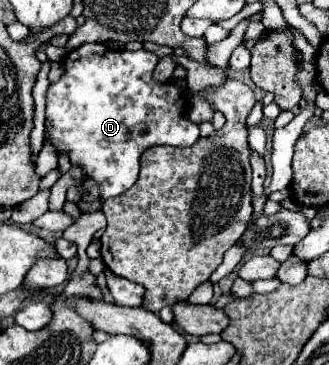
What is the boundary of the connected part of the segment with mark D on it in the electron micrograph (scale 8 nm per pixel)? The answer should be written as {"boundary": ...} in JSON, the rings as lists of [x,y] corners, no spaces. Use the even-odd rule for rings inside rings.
{"boundary":[[[83,43],[65,59],[65,73],[59,81],[49,85],[47,91],[47,121],[51,125],[49,137],[59,153],[67,151],[71,163],[79,165],[89,177],[101,185],[101,199],[117,197],[127,191],[139,175],[139,159],[147,147],[173,145],[189,147],[199,139],[199,127],[187,119],[185,91],[173,83],[155,83],[151,73],[159,57],[145,49],[139,51],[113,51],[103,43]],[[183,115],[183,121],[175,117]]]}

